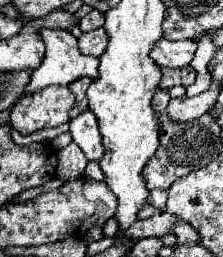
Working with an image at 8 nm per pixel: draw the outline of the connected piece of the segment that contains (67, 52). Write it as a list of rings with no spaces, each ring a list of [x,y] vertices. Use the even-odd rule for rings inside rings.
[[[41,29],[39,31],[47,53],[39,69],[31,73],[31,81],[25,85],[25,95],[37,93],[51,85],[69,85],[71,81],[87,75],[97,77],[99,61],[85,57],[77,49],[77,39],[65,29]]]

